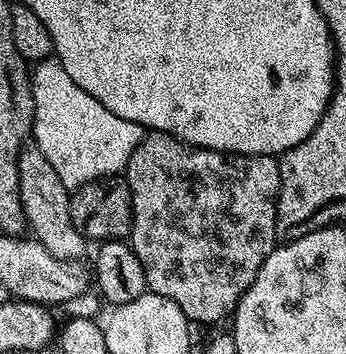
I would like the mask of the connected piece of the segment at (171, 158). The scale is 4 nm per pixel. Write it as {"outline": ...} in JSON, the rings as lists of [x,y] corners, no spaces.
{"outline":[[[148,131],[137,146],[137,150],[133,150],[129,158],[125,169],[125,182],[131,191],[131,209],[133,210],[129,243],[145,270],[148,289],[159,296],[177,302],[179,309],[187,315],[188,321],[196,325],[197,323],[215,324],[218,320],[225,319],[226,316],[228,319],[234,313],[235,307],[239,305],[239,300],[245,294],[245,290],[249,290],[249,286],[257,278],[265,258],[269,258],[269,254],[277,246],[275,203],[279,200],[279,160],[274,155],[236,156],[233,152],[214,152],[208,148],[195,148],[176,136],[170,136],[164,132]]]}

